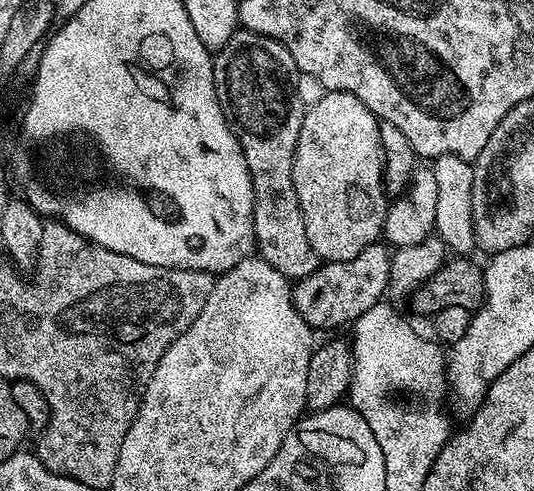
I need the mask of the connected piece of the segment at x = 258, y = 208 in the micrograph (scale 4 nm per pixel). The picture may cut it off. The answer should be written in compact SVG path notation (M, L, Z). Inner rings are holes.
M240 28L231 37L229 44L214 51L211 67L213 84L217 88L217 100L233 136L241 144L241 152L245 156L245 164L249 168L253 184L253 224L258 257L289 280L309 276L319 269L321 260L317 252L313 252L313 244L309 244L301 204L297 200L293 184L293 160L305 113L303 98L299 95L300 79L297 77L293 56L289 56L287 49L277 40Z

